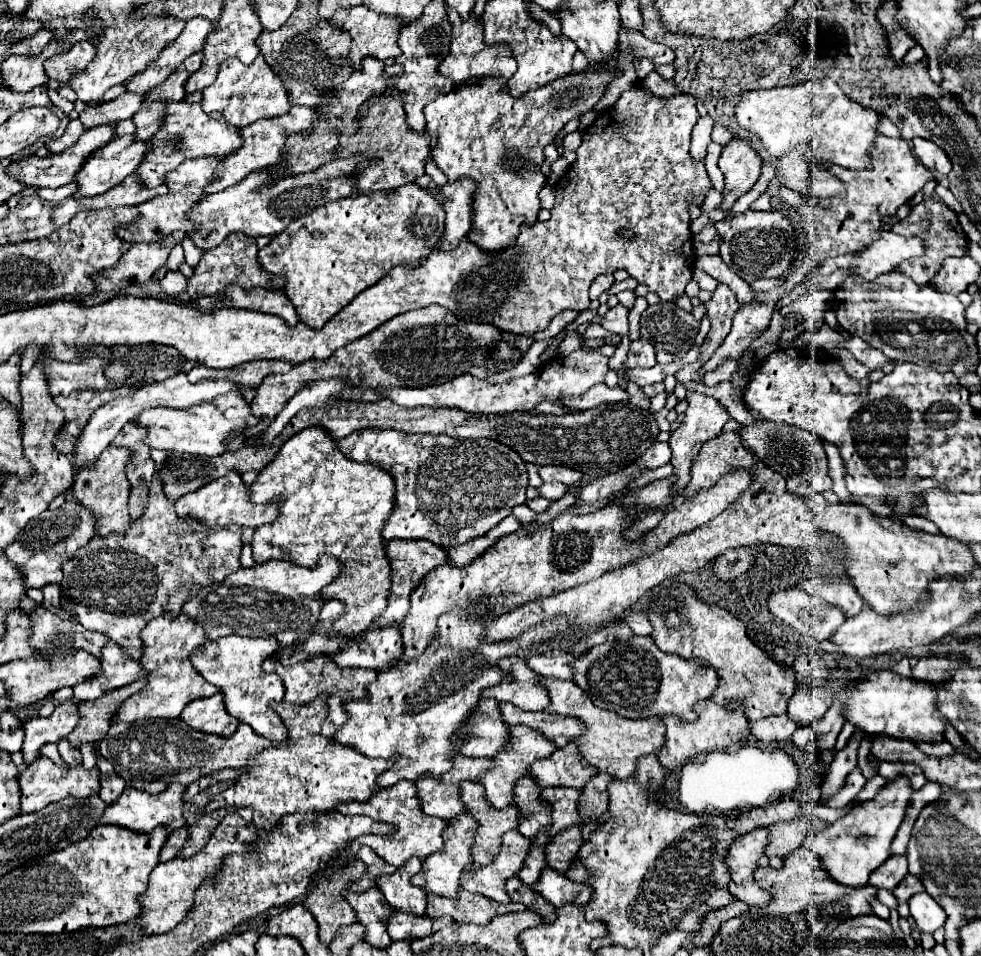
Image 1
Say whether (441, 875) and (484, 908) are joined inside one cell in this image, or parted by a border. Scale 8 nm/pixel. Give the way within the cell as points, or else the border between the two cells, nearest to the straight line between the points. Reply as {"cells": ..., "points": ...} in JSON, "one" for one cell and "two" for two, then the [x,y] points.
{"cells":"two","points":[[426,891],[437,893],[439,896],[457,897],[457,894],[459,893],[460,889]]}

